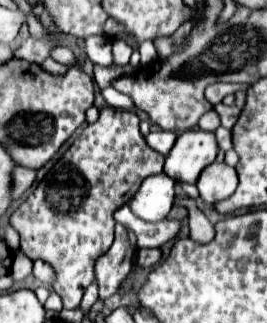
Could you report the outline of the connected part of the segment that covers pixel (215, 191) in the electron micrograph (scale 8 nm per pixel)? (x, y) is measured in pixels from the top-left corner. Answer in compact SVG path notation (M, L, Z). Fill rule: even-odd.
M213 162L201 172L201 176L197 180L197 188L199 188L203 202L215 204L219 200L229 198L235 192L237 172L235 172L235 168L227 166L225 162Z

